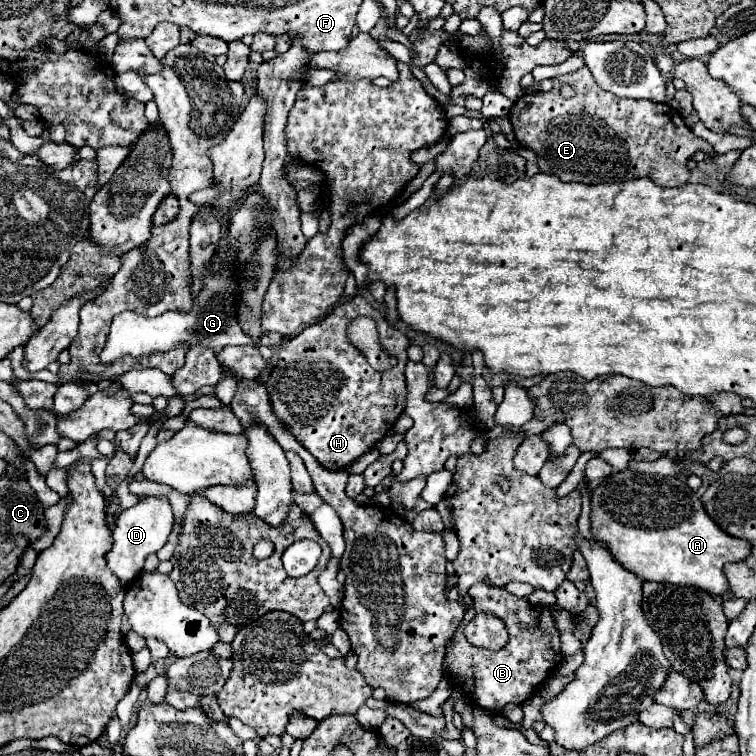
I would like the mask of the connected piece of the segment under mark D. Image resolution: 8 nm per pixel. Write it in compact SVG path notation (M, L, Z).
M141 498L137 506L125 510L113 528L113 548L105 554L109 570L119 578L121 584L131 584L141 572L143 562L149 554L161 550L173 528L173 510L167 498Z

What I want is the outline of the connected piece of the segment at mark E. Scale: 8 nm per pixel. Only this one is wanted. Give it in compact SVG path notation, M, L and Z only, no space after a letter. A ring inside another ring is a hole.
M587 66L555 76L551 82L551 92L523 94L509 112L517 142L537 154L537 166L543 174L583 184L625 182L649 176L655 184L669 188L687 184L687 162L695 152L713 154L713 148L691 132L677 110L653 100L617 98L597 86ZM563 82L575 86L575 96L569 100L559 94L559 84Z

